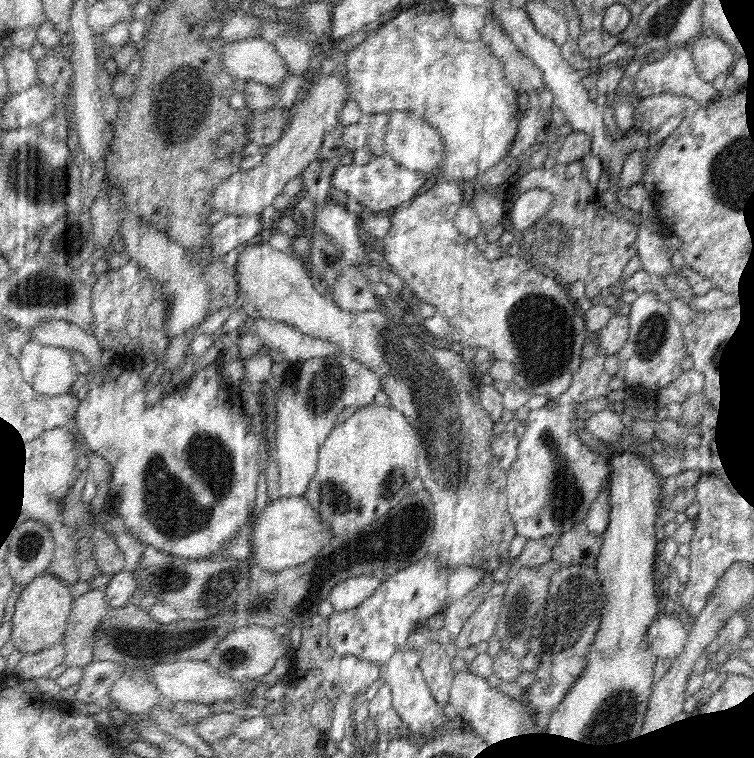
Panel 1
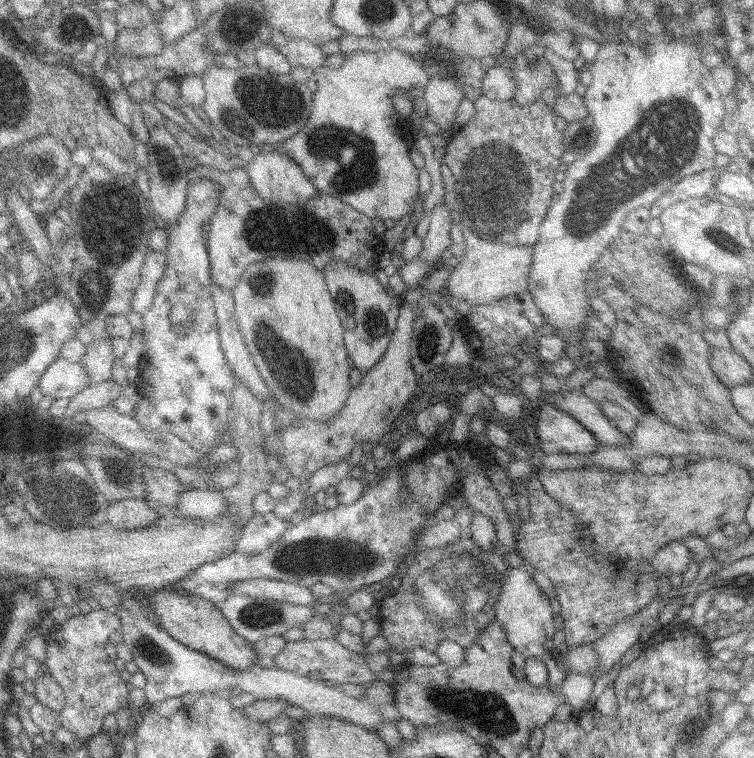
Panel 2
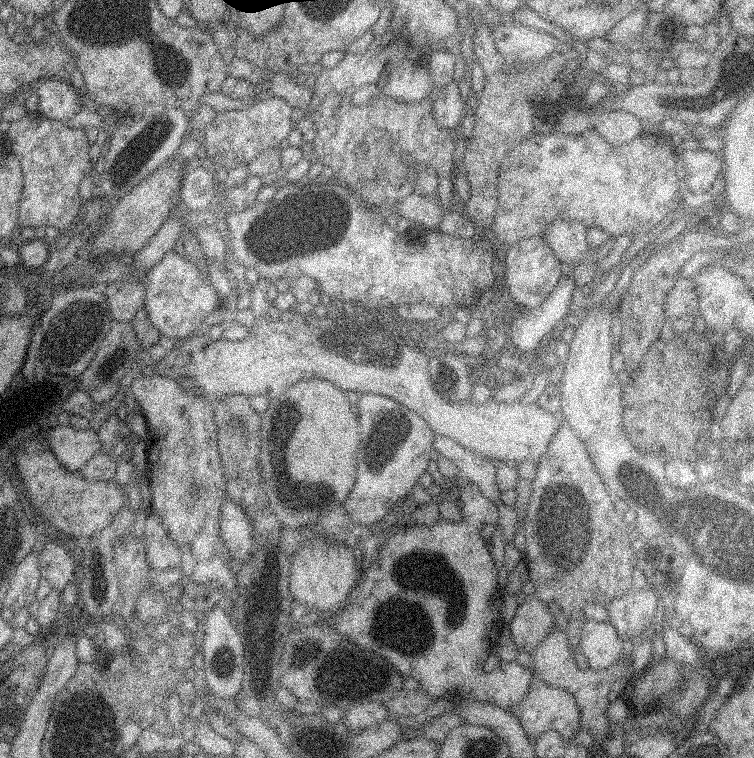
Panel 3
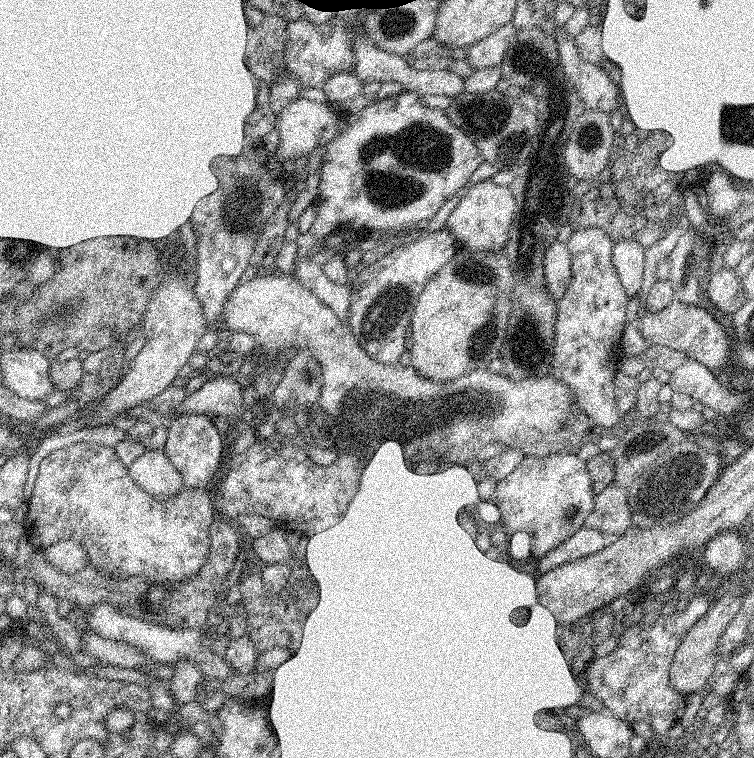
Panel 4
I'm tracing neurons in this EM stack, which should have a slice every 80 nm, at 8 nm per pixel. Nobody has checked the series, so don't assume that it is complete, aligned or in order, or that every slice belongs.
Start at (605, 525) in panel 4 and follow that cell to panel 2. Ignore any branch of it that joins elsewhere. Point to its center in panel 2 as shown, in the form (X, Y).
(124, 515)

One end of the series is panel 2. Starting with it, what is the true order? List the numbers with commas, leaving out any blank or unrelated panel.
2, 3, 4, 1

